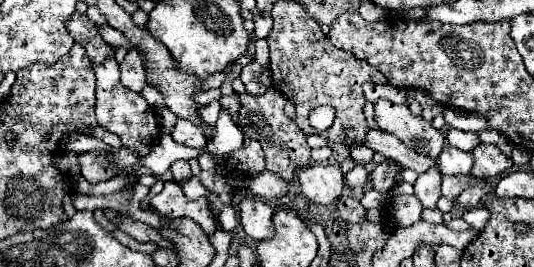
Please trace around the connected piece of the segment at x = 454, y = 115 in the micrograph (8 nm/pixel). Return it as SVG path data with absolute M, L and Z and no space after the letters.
M443 108L443 116L445 122L453 128L459 130L471 130L471 132L479 132L487 128L485 116L477 114L477 112L459 112L457 108Z

